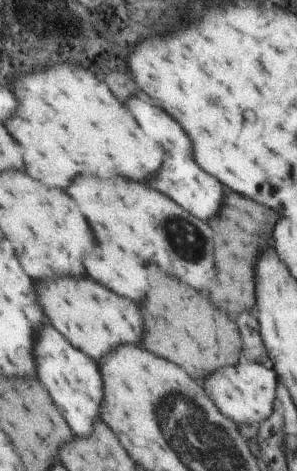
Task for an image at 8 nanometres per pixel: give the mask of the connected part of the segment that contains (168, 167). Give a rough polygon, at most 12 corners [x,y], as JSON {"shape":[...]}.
{"shape":[[138,96],[126,106],[164,146],[150,186],[206,222],[226,186],[198,166],[166,110]]}

